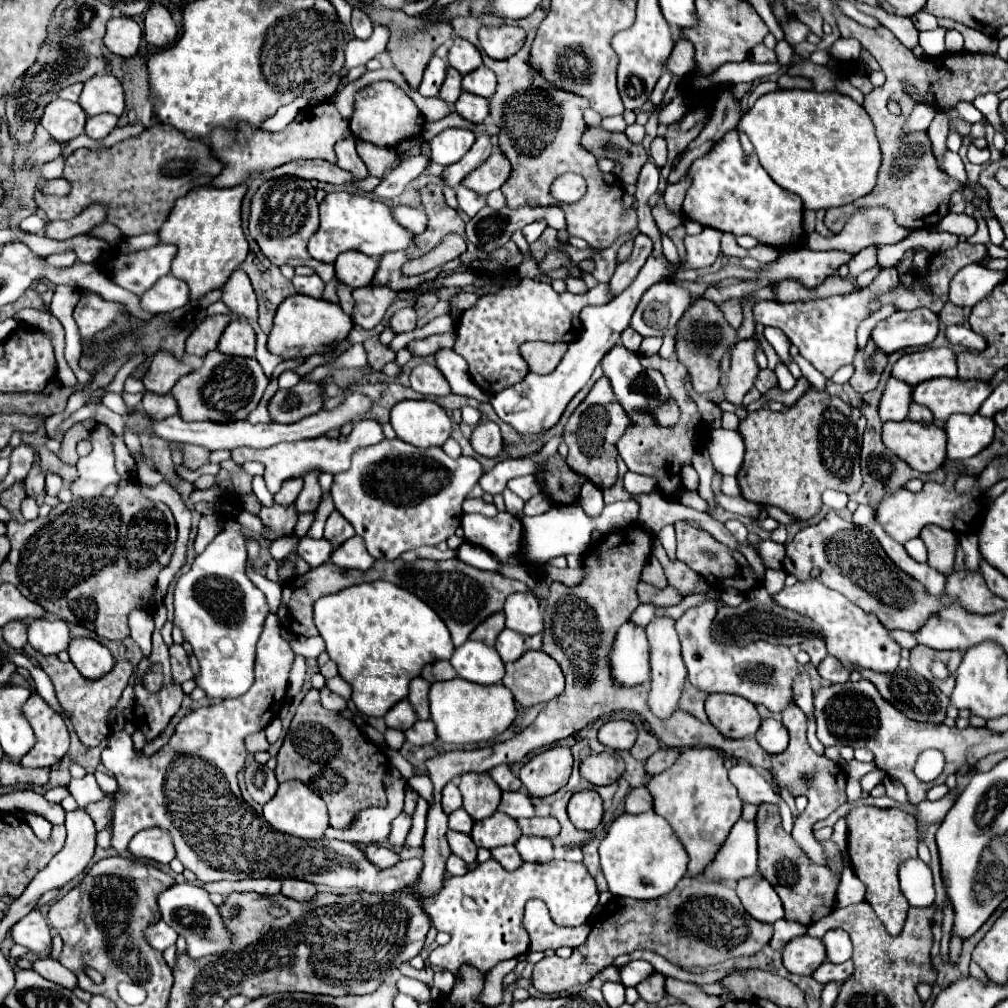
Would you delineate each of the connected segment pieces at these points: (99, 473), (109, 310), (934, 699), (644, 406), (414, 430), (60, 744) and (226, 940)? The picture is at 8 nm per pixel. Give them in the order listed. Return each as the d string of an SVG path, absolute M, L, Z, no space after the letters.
M98 423L90 433L92 451L86 457L78 459L78 479L70 483L74 499L90 499L102 495L102 491L116 481L114 469L114 447L112 431Z
M86 291L74 309L74 319L80 327L82 341L88 341L94 333L108 327L122 313L122 309L124 307L120 303L110 303L100 295Z
M896 669L896 673L884 677L878 673L860 673L864 679L872 681L876 685L876 689L880 691L880 695L890 701L898 711L902 711L906 717L916 719L916 721L926 721L926 723L942 723L946 717L946 707L948 707L948 697L928 679L920 677L918 673L914 673L912 669L902 671Z
M618 343L602 359L602 369L604 369L604 375L612 383L616 399L620 401L620 405L626 409L628 415L630 413L648 413L662 427L674 427L678 423L678 419L680 419L680 407L672 399L672 395L670 395L670 391L668 391L668 387L664 383L664 377L658 371L654 371L654 369L644 369L640 365L638 353L628 351L624 345Z
M404 399L396 403L390 411L390 423L402 441L416 447L442 447L452 431L452 421L446 411L428 399Z
M32 693L24 713L34 729L36 745L22 757L24 767L52 767L70 747L70 735L64 719L38 695Z
M176 883L172 885L172 889L160 893L160 911L162 911L162 921L166 921L176 933L180 933L186 939L188 945L186 953L192 959L224 953L232 947L234 933L226 927L226 919L222 919L218 907L210 901L206 889L190 883Z

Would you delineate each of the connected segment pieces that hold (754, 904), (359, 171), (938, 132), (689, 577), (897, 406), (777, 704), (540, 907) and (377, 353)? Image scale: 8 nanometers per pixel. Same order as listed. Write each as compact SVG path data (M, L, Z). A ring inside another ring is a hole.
M760 875L740 879L736 885L744 909L762 923L774 923L784 917L784 907L774 887Z
M348 135L348 137L340 139L334 145L334 151L338 155L338 163L336 163L338 167L354 173L354 179L368 177L368 167L364 165L364 161L356 153L356 139L354 139L354 135Z
M936 113L936 117L932 119L932 123L928 127L928 135L932 139L932 149L934 149L936 161L940 163L940 169L944 171L942 161L940 161L944 157L944 153L948 151L948 147L946 147L946 139L948 139L948 117L944 113Z
M657 538L652 541L652 556L657 558L664 567L668 583L672 587L676 587L680 593L684 593L684 595L704 593L708 589L708 583L696 571L692 571L688 565L684 565L682 561L668 561L668 556Z
M890 377L886 381L882 399L880 399L880 419L882 421L902 421L906 419L908 413L908 405L912 401L912 387L906 385L904 381L898 381L894 377Z
M714 601L688 609L676 623L680 633L684 663L688 669L688 679L694 687L706 693L734 693L754 705L762 703L772 713L782 713L788 703L794 703L794 679L800 673L800 663L794 659L788 647L770 645L764 641L746 647L726 647L712 639L710 625L716 615L718 605Z
M530 899L526 903L524 913L524 927L530 933L530 951L544 951L544 949L558 949L562 945L578 947L586 941L590 933L590 925L578 927L558 927L550 918L549 911L540 899Z
M370 337L364 341L364 349L368 353L368 361L376 371L382 371L382 367L390 361L394 361L394 351L390 351L386 345L378 341L378 337Z

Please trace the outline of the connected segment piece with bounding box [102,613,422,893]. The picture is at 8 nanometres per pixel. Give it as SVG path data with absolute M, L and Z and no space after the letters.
M268 615L264 621L262 635L258 639L256 647L256 679L248 693L236 699L224 699L218 705L198 707L182 717L182 721L176 725L174 735L170 737L168 745L162 747L152 757L142 755L133 747L131 735L125 731L113 731L108 737L108 743L102 751L102 763L106 769L116 777L118 781L118 793L114 801L114 833L112 833L112 847L122 853L126 851L130 839L148 827L160 827L164 829L174 843L176 857L182 861L186 869L190 869L198 881L210 883L210 881L242 881L242 879L308 879L310 883L322 883L332 889L342 887L360 887L370 893L394 893L408 885L412 885L422 869L422 859L410 859L410 861L398 861L390 869L376 869L358 849L354 843L344 841L304 841L298 837L284 835L270 825L252 825L258 817L254 809L248 807L248 803L242 799L238 789L238 771L244 767L244 761L248 757L248 751L244 747L244 739L250 733L262 731L280 711L288 687L288 673L294 661L294 651L290 645L280 637L280 621L276 615Z

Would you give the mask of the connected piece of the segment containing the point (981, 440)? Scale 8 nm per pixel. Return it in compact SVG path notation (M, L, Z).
M952 415L944 427L948 435L948 459L950 461L964 461L986 445L990 445L994 437L994 421L974 415Z

